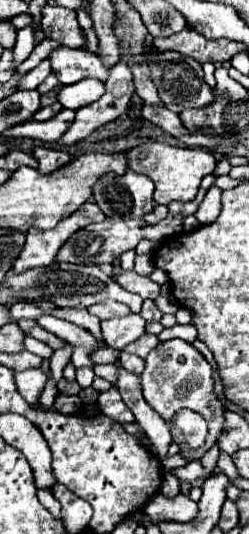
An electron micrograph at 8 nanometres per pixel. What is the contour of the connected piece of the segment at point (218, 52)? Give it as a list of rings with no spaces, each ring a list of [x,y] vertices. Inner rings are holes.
[[[186,28],[168,38],[154,38],[152,44],[160,52],[176,50],[182,56],[190,56],[198,62],[214,62],[214,60],[230,60],[232,58],[232,50],[230,50],[232,42],[230,40],[226,40],[226,38],[208,40],[192,28]]]

